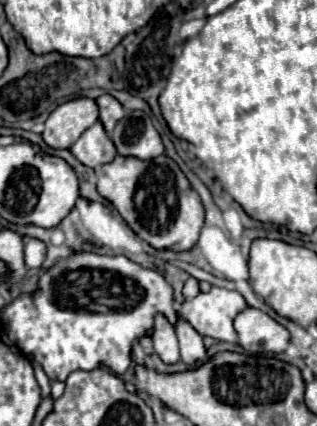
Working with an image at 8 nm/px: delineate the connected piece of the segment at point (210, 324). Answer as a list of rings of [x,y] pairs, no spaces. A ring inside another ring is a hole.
[[[212,286],[210,292],[200,292],[196,298],[182,304],[180,314],[202,334],[224,342],[236,342],[232,320],[248,304],[242,294]]]

